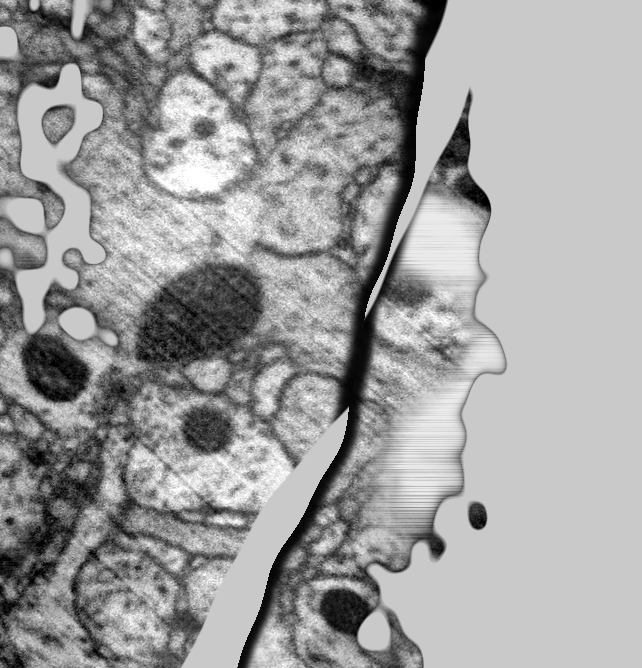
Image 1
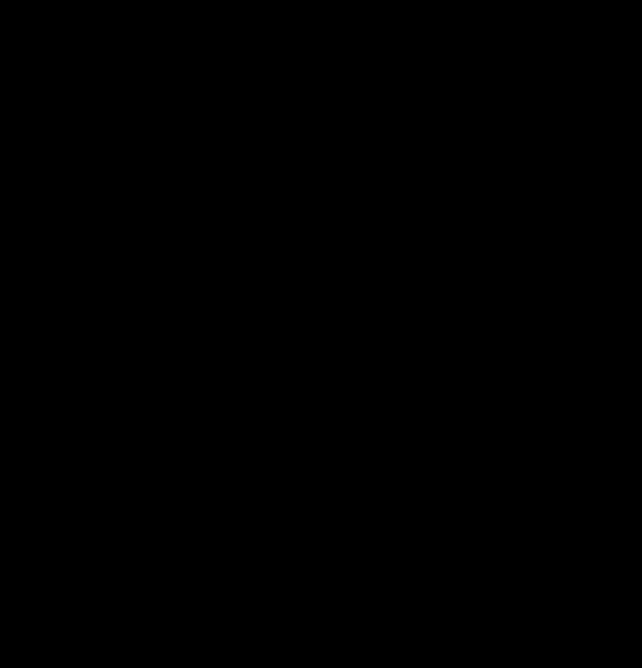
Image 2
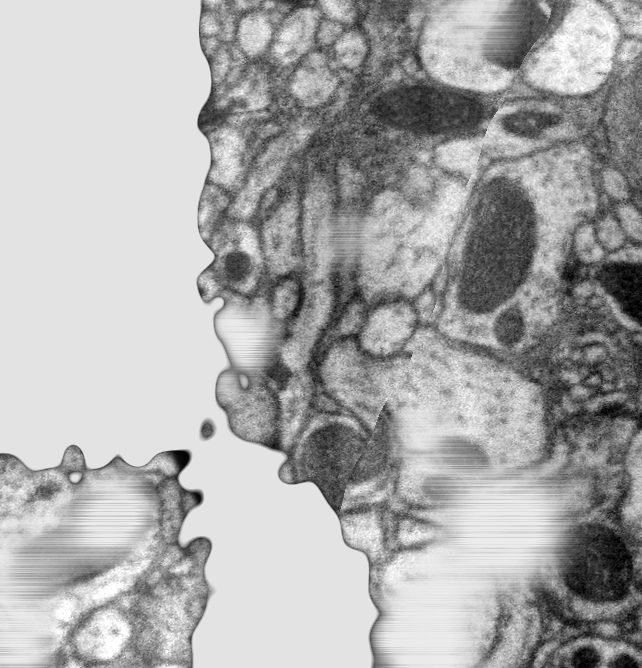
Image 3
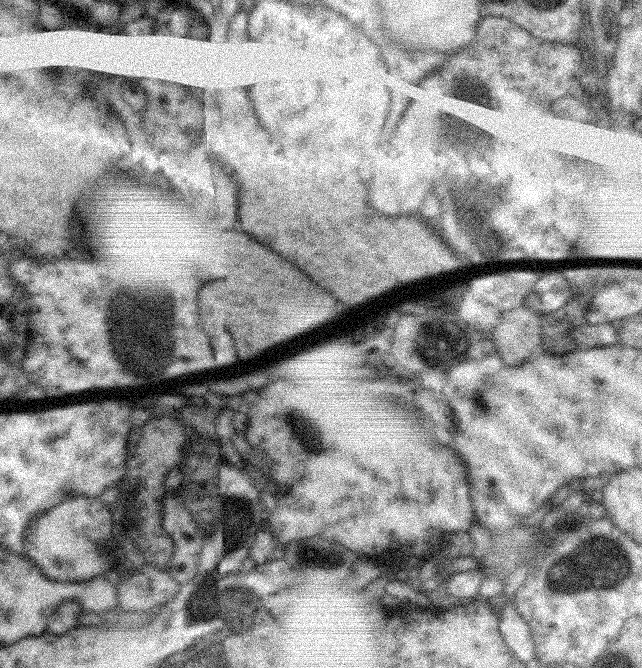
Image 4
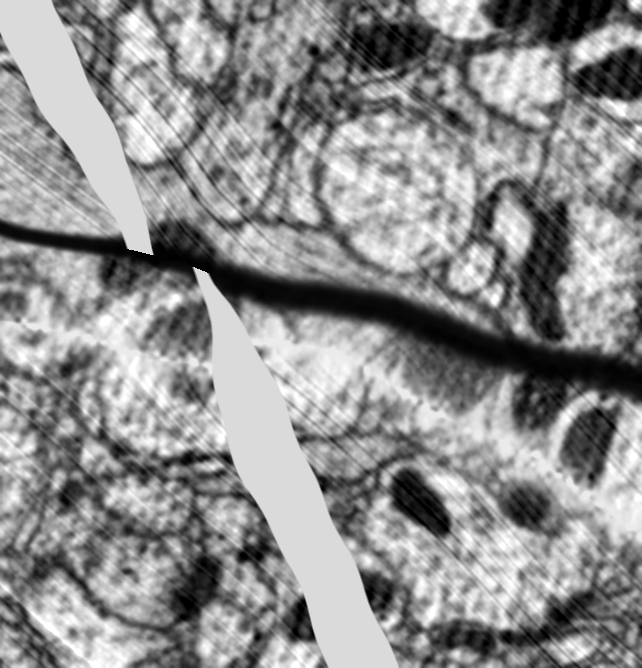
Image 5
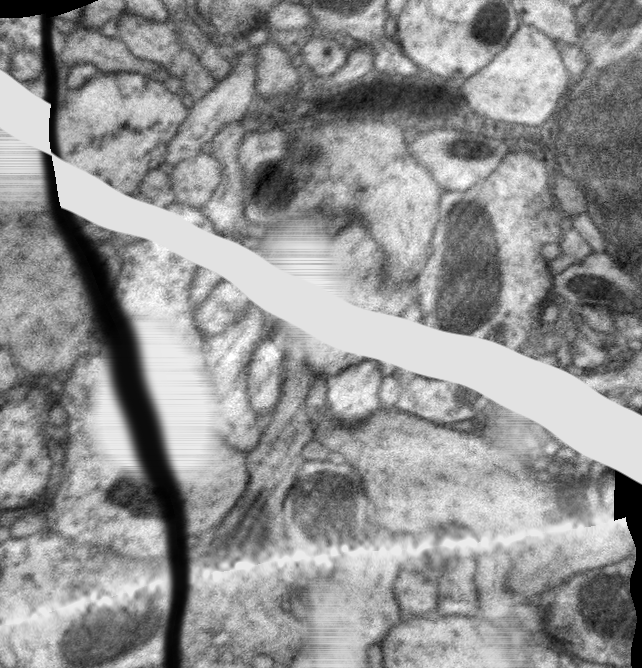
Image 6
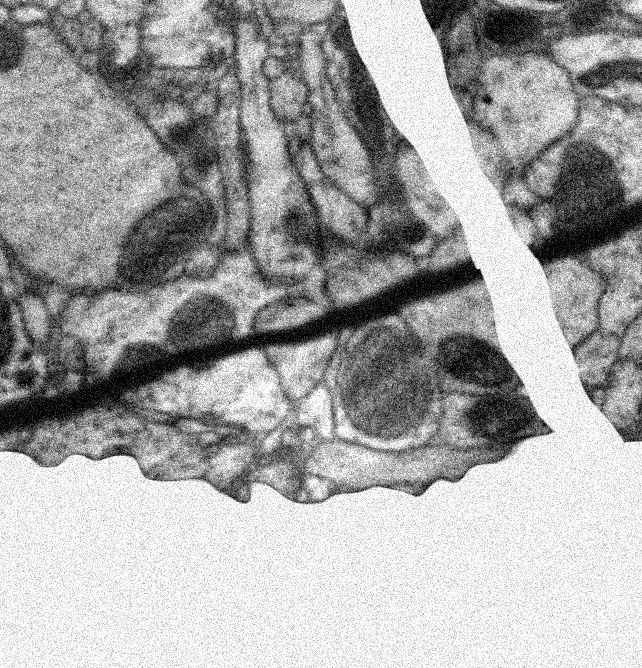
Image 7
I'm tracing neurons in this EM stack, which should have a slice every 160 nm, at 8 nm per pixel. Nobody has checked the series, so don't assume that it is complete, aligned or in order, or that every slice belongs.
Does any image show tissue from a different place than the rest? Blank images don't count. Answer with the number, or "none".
none

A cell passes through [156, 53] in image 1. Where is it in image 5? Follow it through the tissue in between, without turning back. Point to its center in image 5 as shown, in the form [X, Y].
[104, 0]

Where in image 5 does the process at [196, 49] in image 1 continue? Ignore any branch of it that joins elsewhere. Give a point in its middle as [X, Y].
[198, 50]

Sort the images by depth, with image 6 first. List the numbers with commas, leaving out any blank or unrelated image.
6, 3, 7, 4, 5, 1

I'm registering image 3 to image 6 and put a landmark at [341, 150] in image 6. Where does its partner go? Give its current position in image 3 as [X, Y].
[361, 142]

